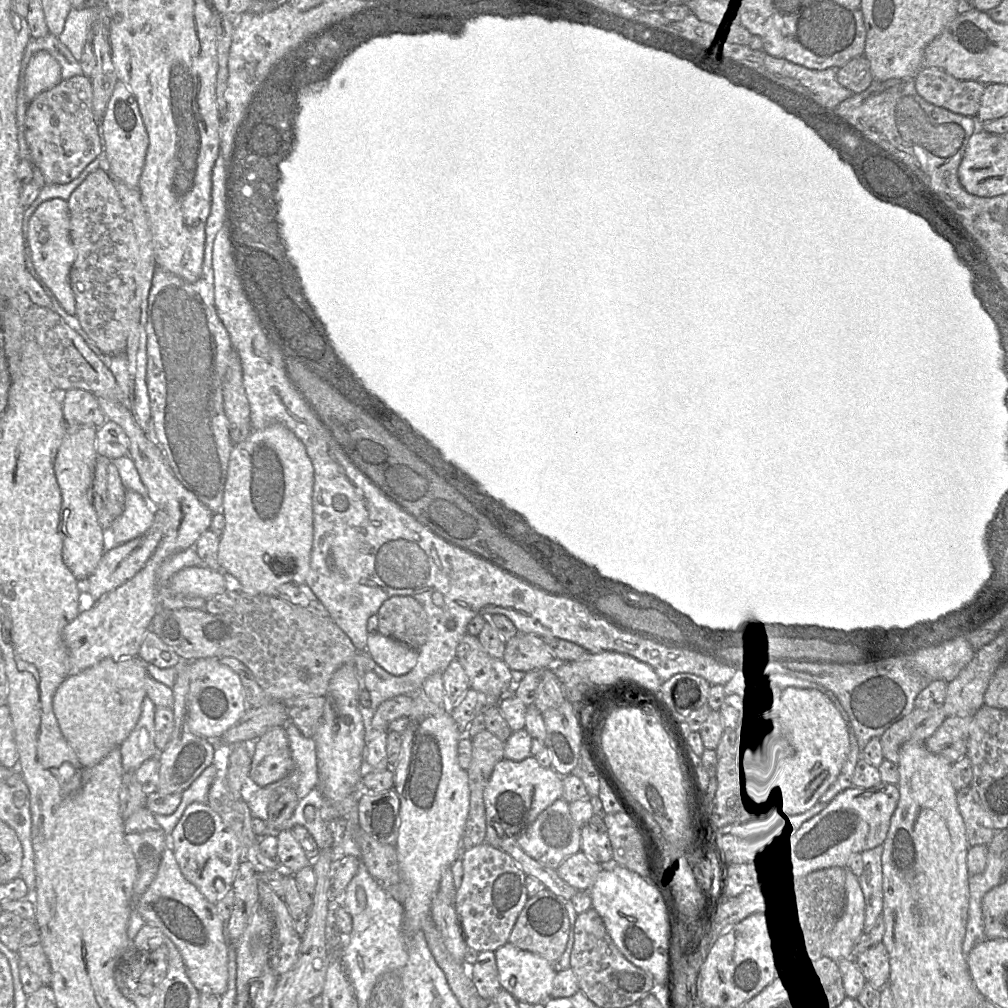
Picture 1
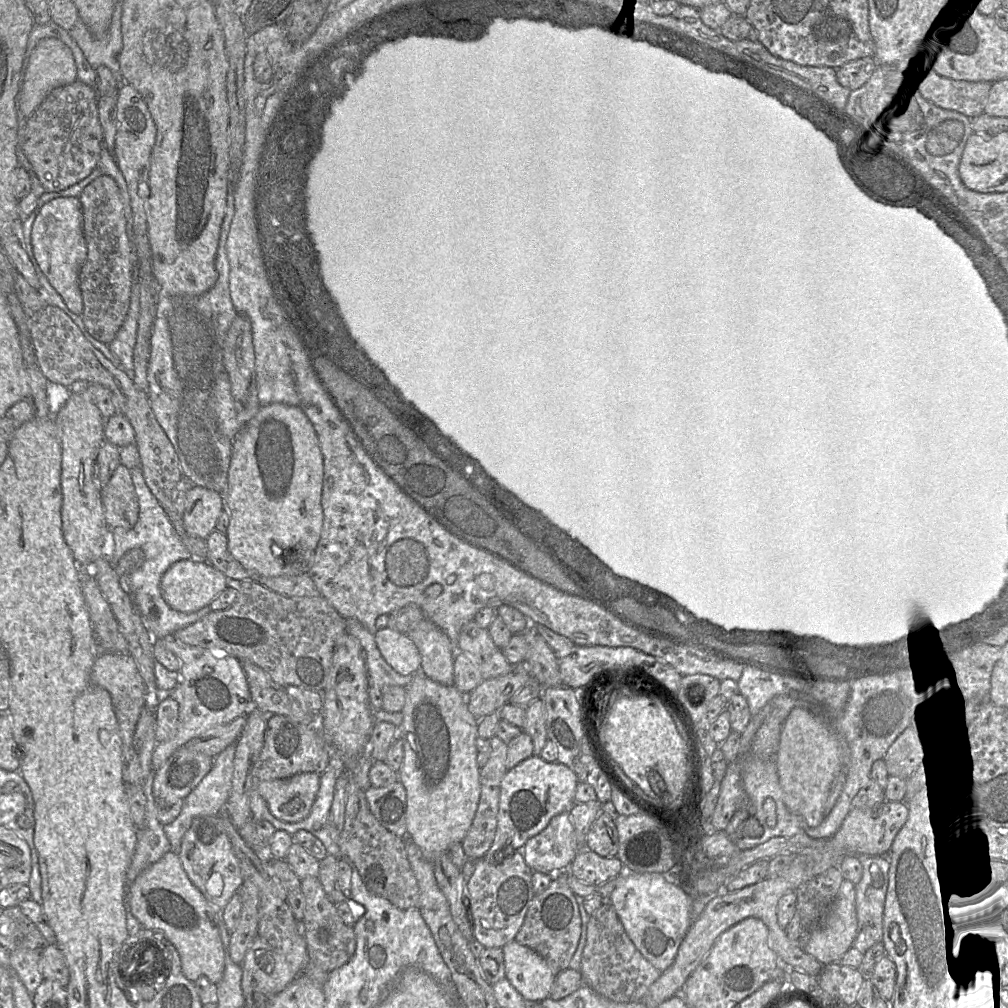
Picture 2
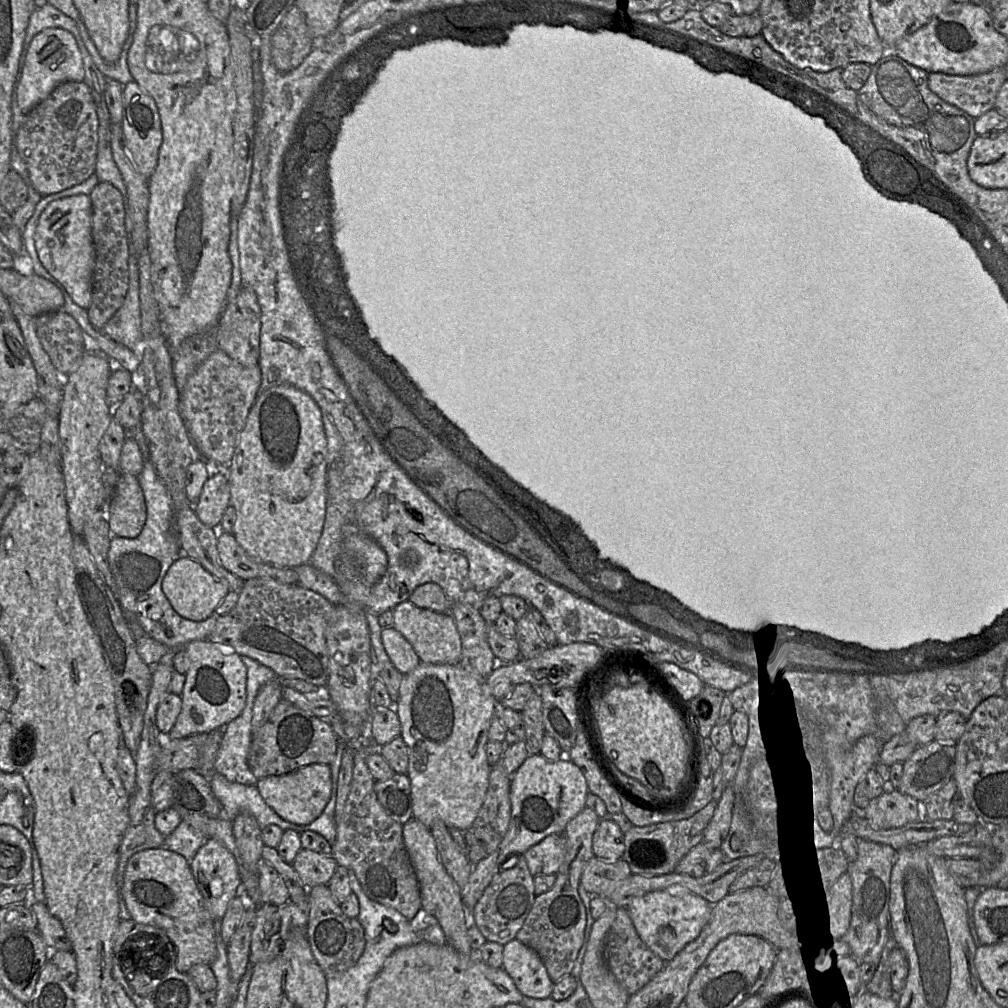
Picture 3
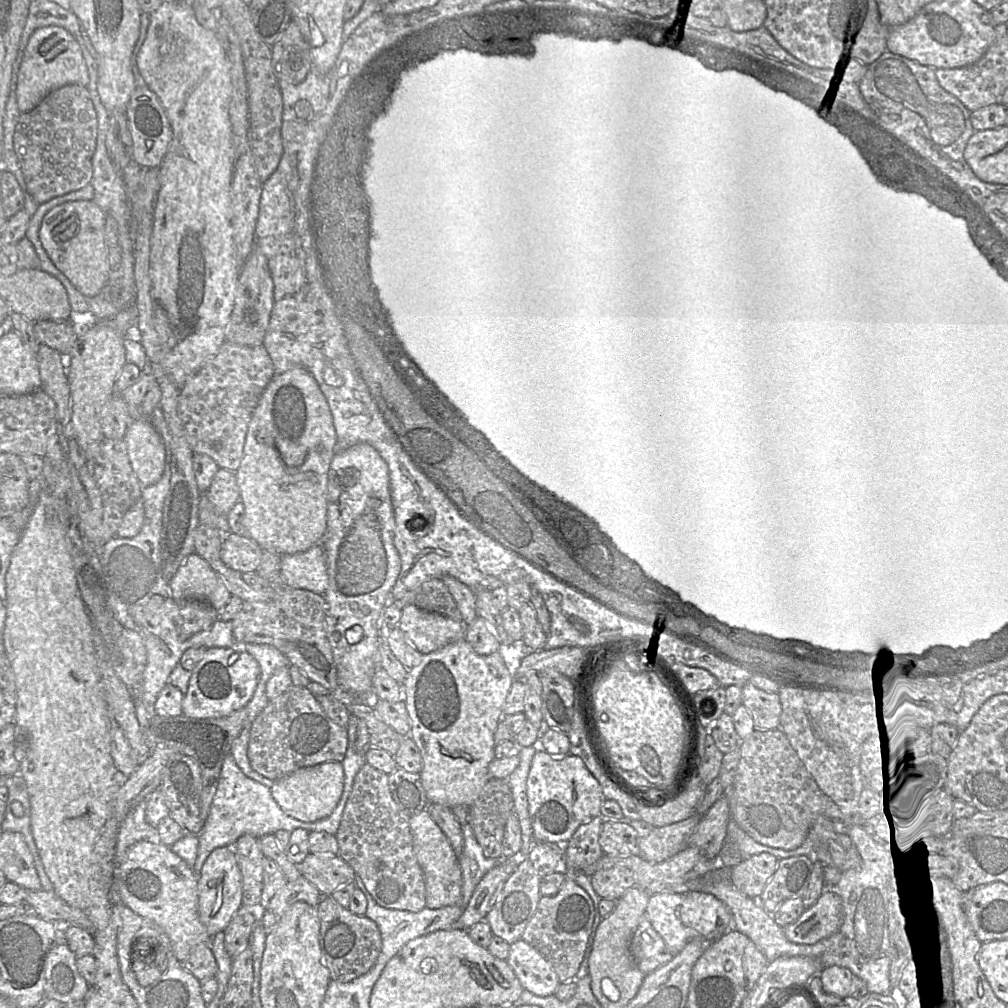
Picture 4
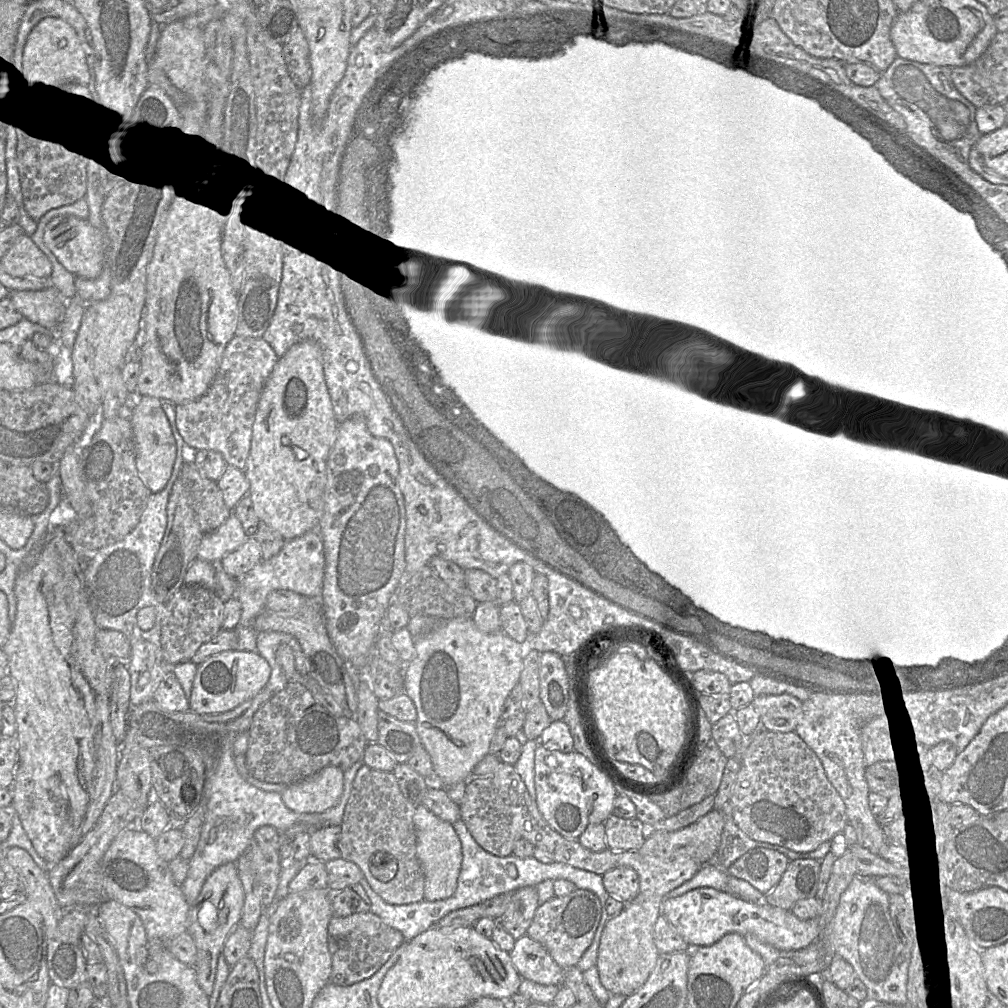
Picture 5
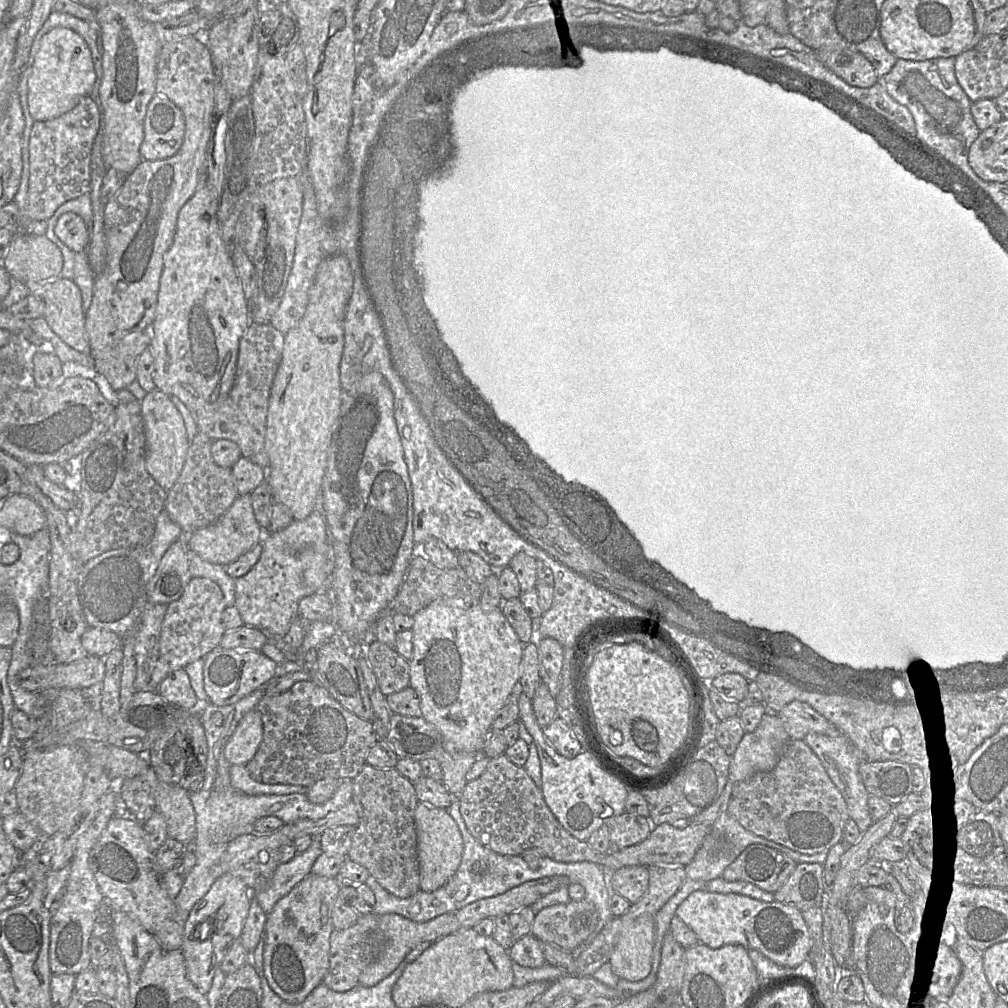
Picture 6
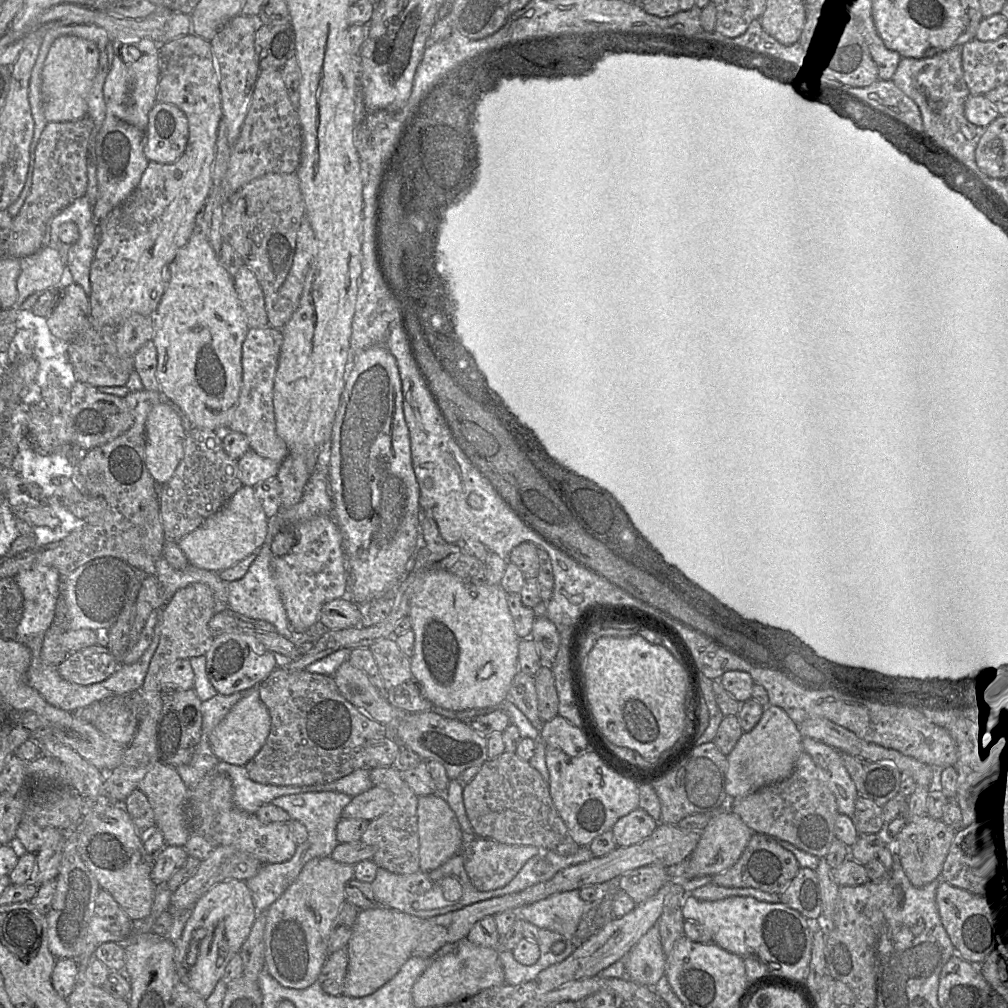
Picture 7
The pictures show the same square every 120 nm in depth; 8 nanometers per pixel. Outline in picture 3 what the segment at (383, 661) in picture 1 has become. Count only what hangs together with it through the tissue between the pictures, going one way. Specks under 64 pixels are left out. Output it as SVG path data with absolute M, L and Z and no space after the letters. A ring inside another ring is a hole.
M393 626L382 628L381 640L391 663L402 674L408 674L421 663L412 645Z

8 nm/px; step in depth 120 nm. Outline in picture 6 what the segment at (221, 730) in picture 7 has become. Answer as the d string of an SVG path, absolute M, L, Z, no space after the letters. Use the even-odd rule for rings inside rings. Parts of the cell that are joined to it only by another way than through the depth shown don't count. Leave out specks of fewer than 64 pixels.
M255 708L238 723L224 748L230 764L246 765L256 754L263 738L261 714Z

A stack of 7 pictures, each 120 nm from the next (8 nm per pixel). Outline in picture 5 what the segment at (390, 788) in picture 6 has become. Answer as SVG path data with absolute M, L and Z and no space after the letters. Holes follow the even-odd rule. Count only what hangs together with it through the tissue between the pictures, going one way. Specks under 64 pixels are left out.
M363 764L357 771L344 809L338 848L341 857L355 863L371 888L385 902L403 905L424 899L424 871L416 856L416 834L413 824L415 806L402 794L392 772Z

